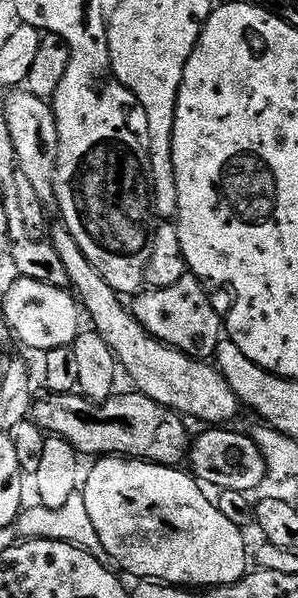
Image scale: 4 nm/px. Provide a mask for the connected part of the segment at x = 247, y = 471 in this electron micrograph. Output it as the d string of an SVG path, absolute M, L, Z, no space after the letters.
M207 428L204 429L204 434L199 434L196 438L194 435L189 446L190 473L200 483L208 487L216 486L216 491L232 490L250 495L251 490L268 481L265 456L250 433L238 434L235 430L227 429L231 428Z

